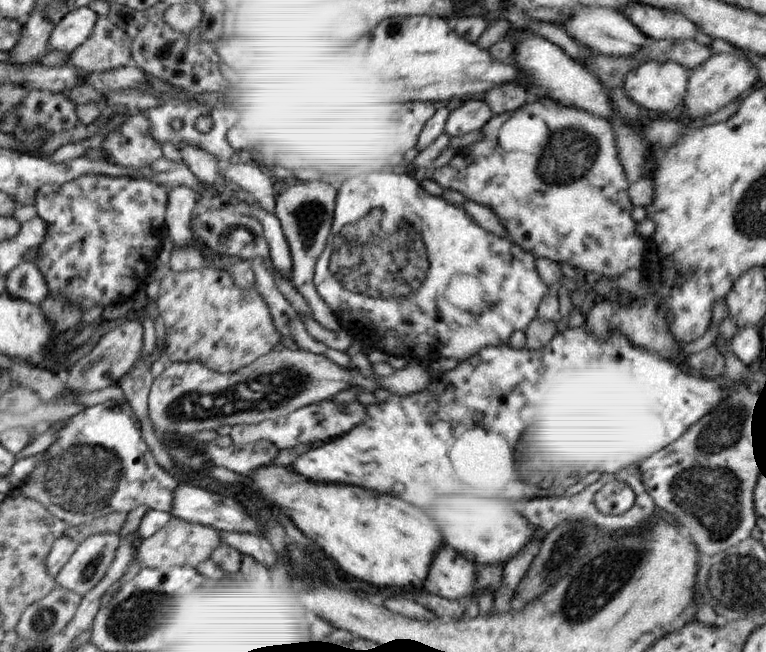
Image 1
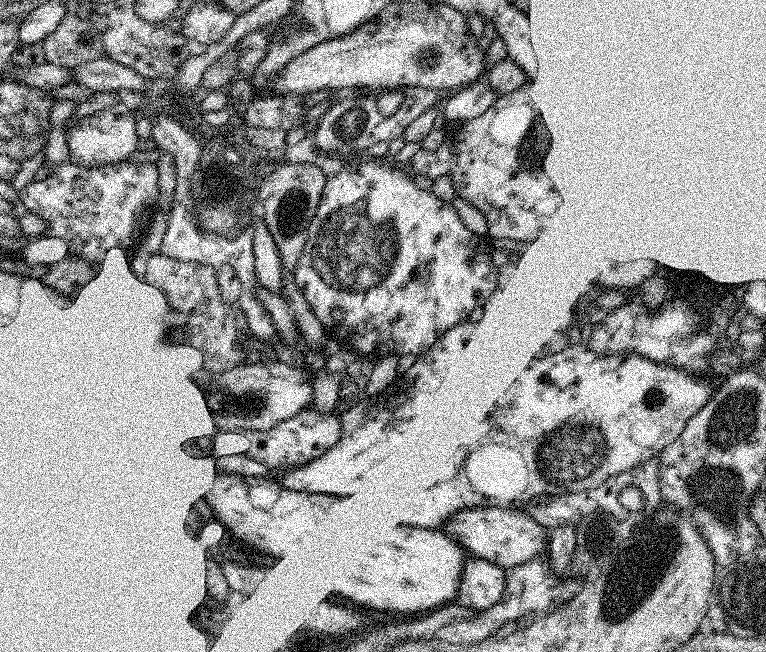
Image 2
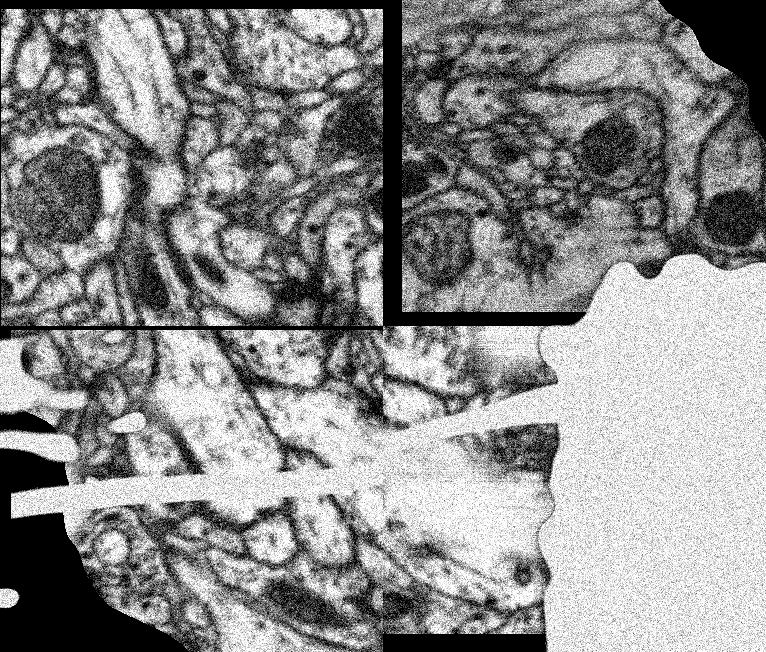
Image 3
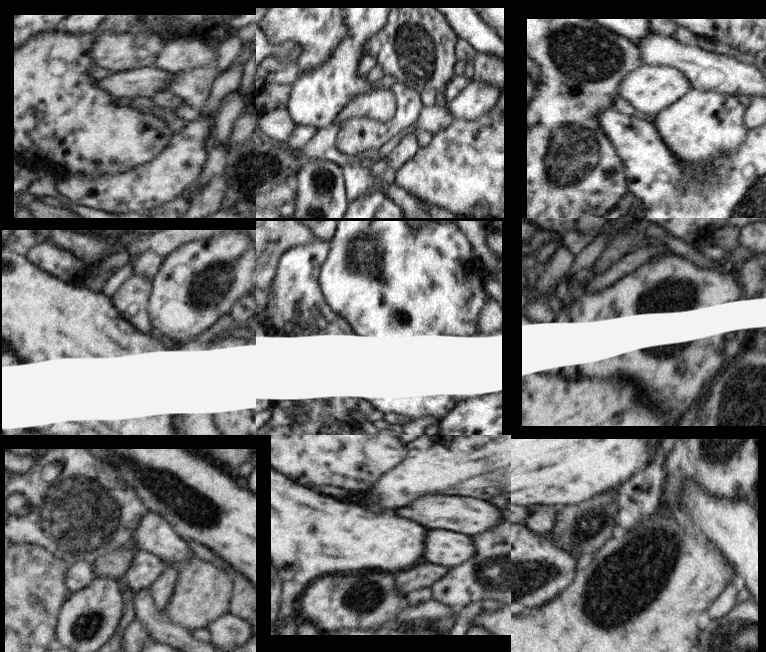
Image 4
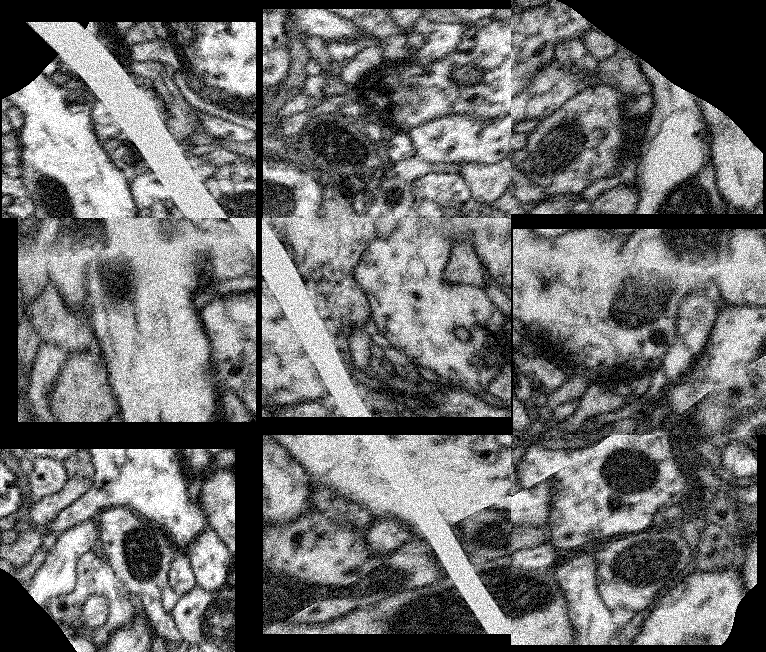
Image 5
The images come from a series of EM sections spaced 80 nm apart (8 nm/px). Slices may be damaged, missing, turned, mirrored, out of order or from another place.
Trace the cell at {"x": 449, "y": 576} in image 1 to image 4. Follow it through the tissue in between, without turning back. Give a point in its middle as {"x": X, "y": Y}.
{"x": 448, "y": 548}

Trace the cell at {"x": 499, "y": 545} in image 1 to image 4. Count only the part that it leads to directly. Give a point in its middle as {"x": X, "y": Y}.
{"x": 466, "y": 515}

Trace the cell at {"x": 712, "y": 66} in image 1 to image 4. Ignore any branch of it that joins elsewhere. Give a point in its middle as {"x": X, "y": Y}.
{"x": 704, "y": 128}

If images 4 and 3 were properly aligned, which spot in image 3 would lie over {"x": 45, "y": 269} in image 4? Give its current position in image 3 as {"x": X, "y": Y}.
{"x": 166, "y": 47}

